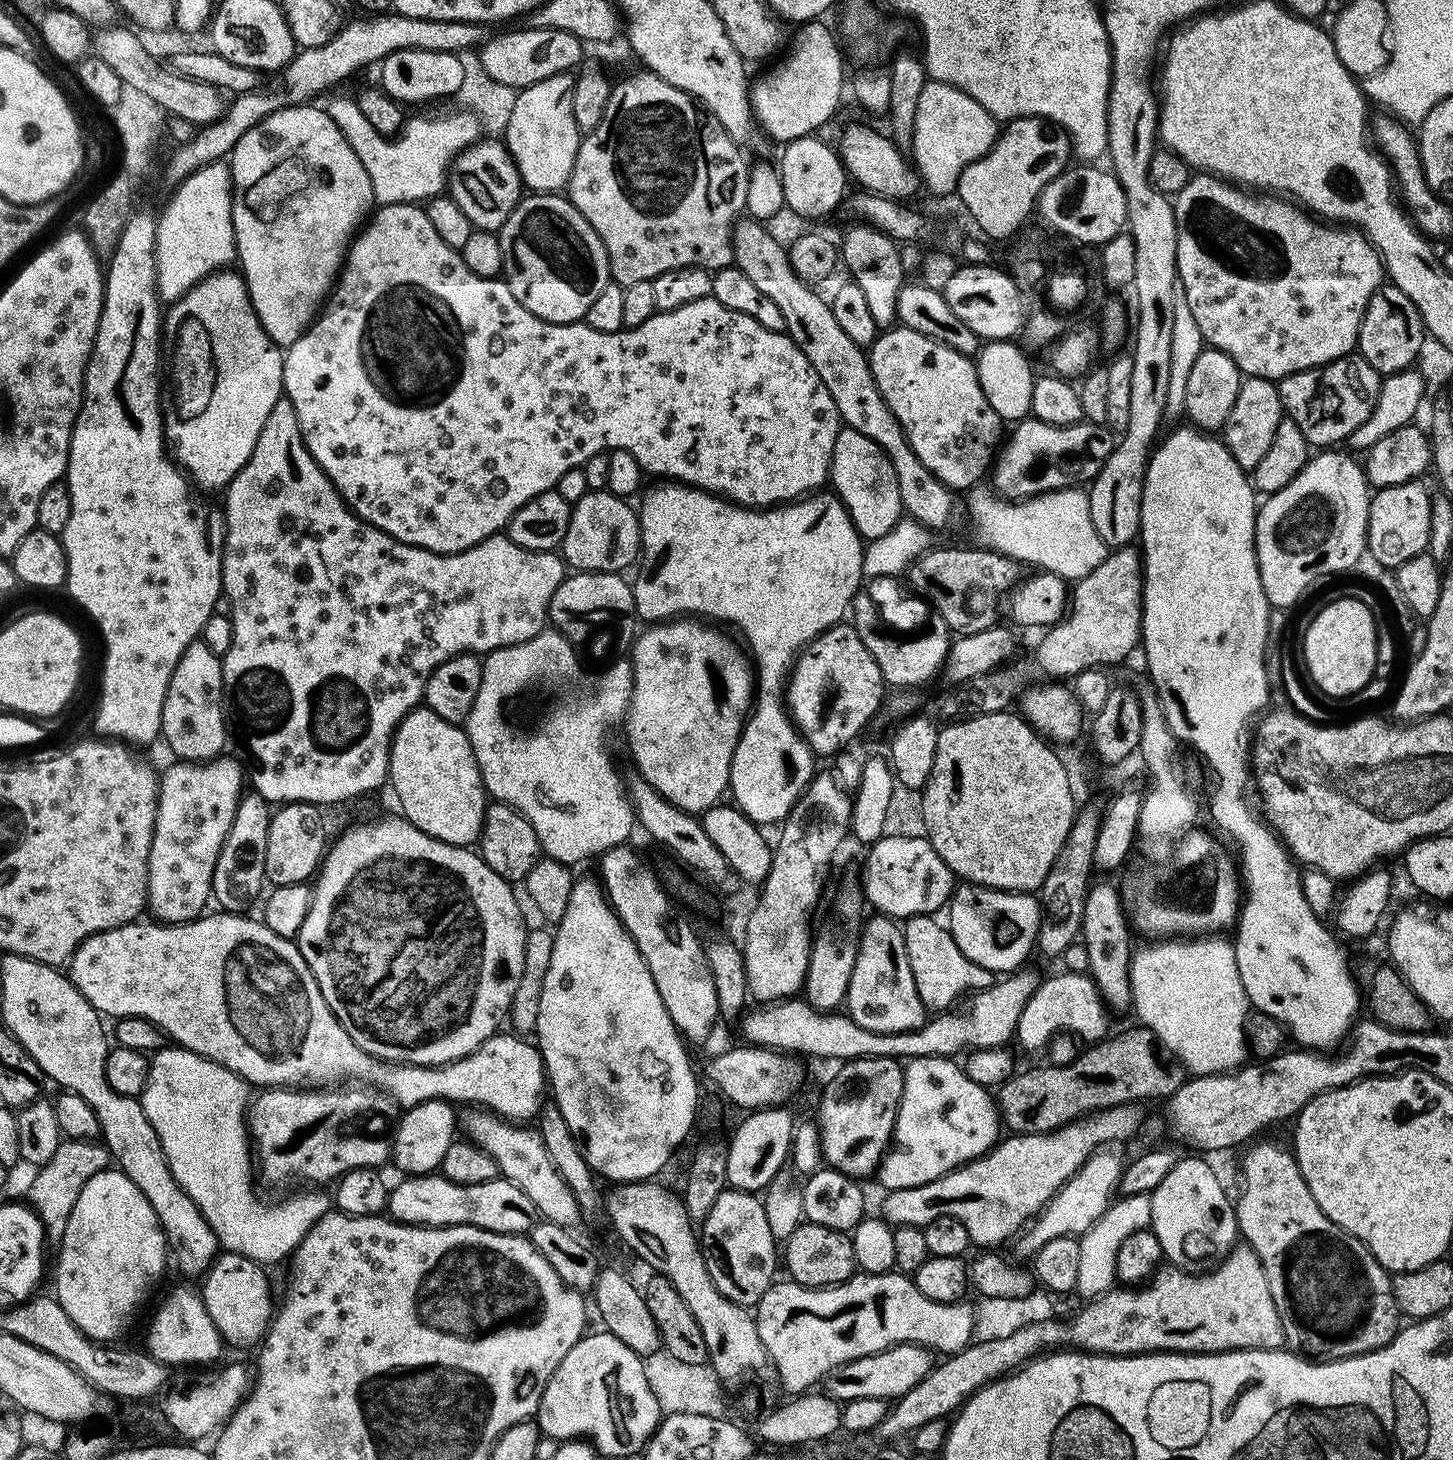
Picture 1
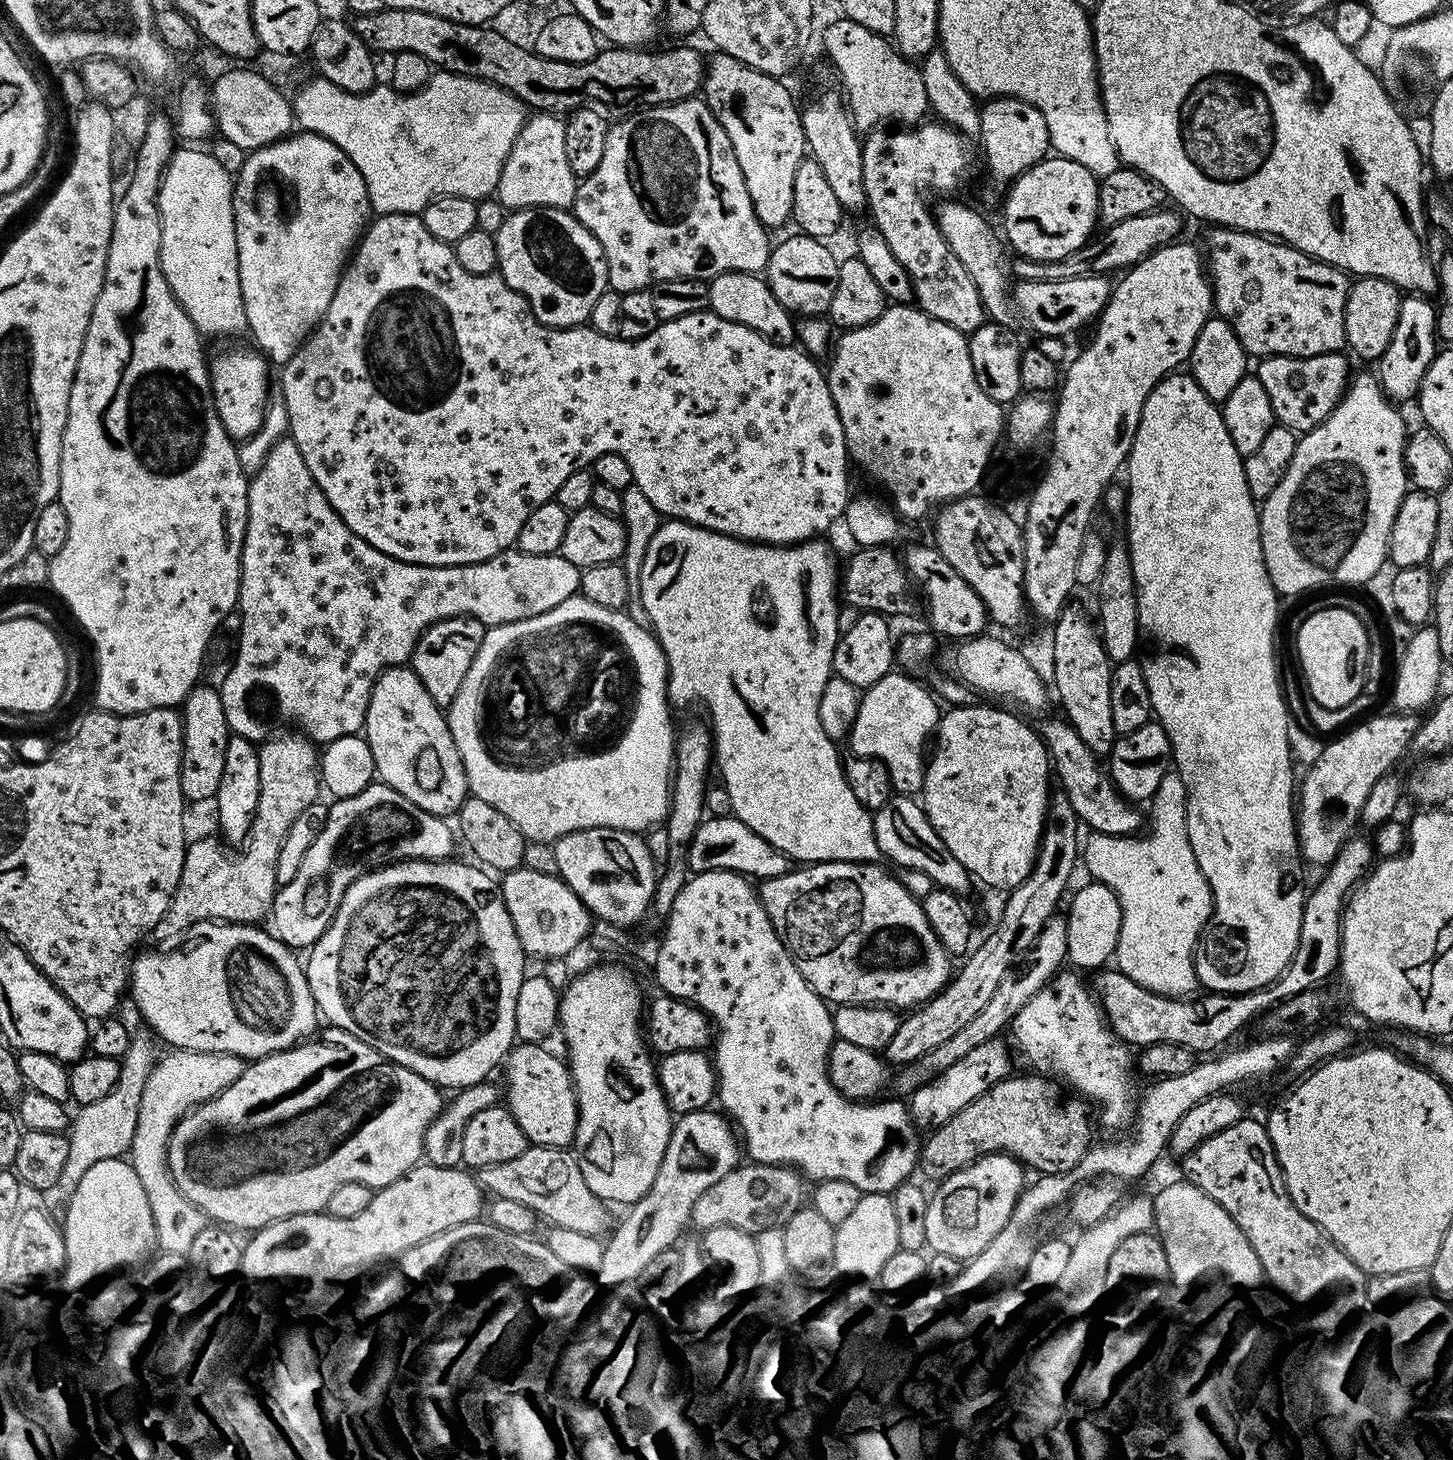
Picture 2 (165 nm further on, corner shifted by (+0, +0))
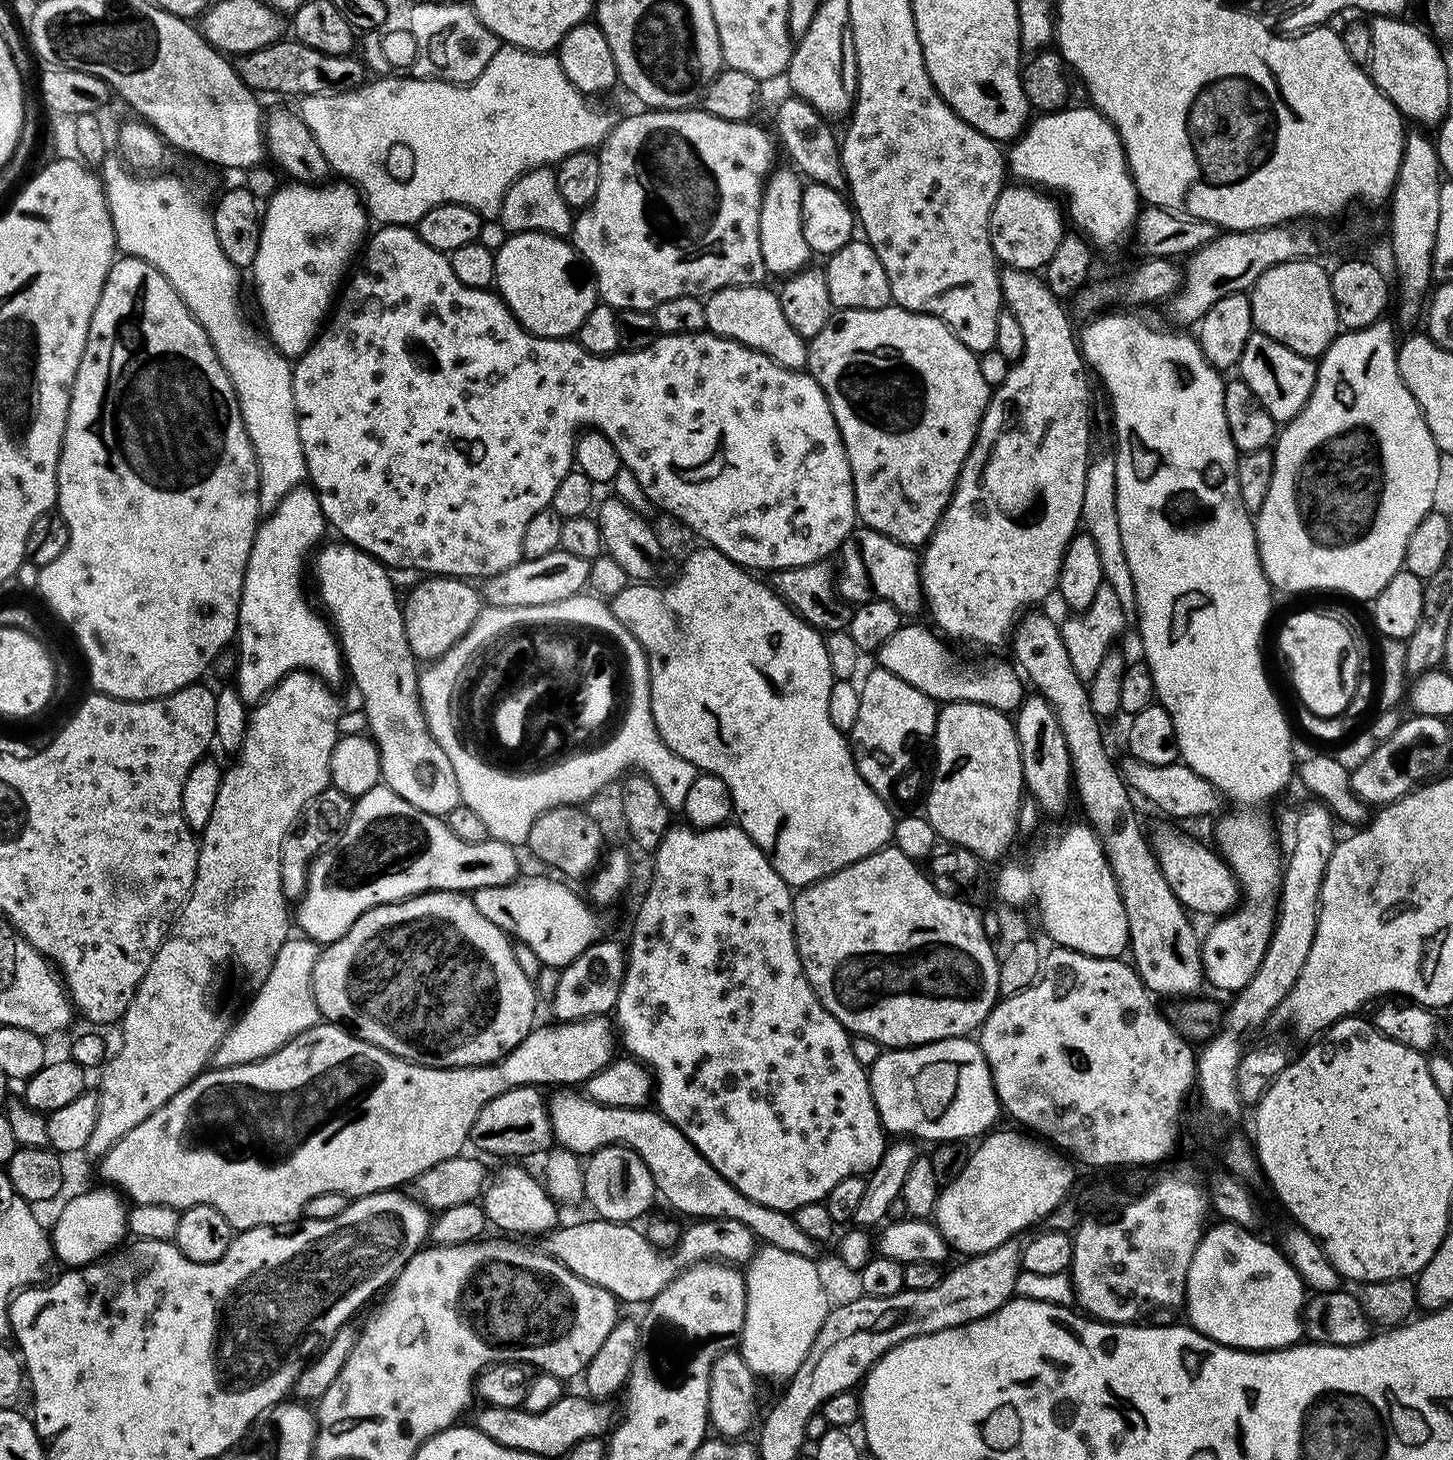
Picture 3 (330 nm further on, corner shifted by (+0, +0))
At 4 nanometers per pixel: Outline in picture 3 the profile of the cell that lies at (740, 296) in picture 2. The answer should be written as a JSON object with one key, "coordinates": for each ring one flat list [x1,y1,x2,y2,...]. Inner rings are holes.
{"coordinates":[[763,283,730,286,708,295,704,300,707,331,734,342,742,342,742,346,750,346,766,354,774,362,778,362,778,366,807,369,808,340,790,326,779,295,764,287]]}

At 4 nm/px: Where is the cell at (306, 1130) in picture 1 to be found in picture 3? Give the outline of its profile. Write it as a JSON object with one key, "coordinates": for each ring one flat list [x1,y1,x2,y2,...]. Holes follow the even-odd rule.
{"coordinates":[[607,1015,594,1016,585,1020,566,1021,564,1023,551,1022,545,1028,533,1027,531,1032,514,1046,501,1060,495,1064,479,1064,469,1068,430,1068,426,1064,414,1064,410,1060,403,1060,400,1056,390,1054,362,1038,358,1038,355,1032,336,1022,321,1022,312,1028,307,1028,302,1034,290,1038,290,1042,283,1044,277,1052,270,1054,261,1060,255,1060,249,1064,239,1064,233,1068,217,1068,205,1070,195,1076,189,1084,166,1106,154,1110,146,1122,138,1122,130,1134,126,1134,112,1147,108,1153,98,1160,98,1176,108,1186,115,1186,133,1205,138,1204,161,1204,170,1206,177,1210,193,1208,194,1206,210,1206,226,1218,228,1225,234,1230,246,1228,257,1228,263,1224,273,1226,287,1226,301,1219,306,1202,314,1198,314,1194,330,1194,341,1192,343,1196,355,1198,358,1196,369,1196,372,1192,387,1192,399,1189,400,1184,415,1181,430,1166,434,1166,443,1160,449,1160,461,1155,469,1143,474,1118,498,1094,506,1094,511,1088,522,1086,545,1086,544,1084,556,1084,552,1086,580,1086,589,1080,598,1070,602,1070,611,1064,618,1052,618,1036,614,1031,614,1024]]}

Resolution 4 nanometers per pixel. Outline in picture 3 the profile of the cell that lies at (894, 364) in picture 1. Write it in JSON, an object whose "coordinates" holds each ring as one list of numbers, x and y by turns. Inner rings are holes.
{"coordinates":[[889,306,878,310,854,310,842,308,833,311,826,326,818,334,808,340,808,367,806,369,822,386,826,398,830,402,830,410,834,410,834,422,838,422,838,430,842,434,842,442,846,446,846,458,850,462,854,494,856,495,856,515,859,523,866,528,873,528,886,538,894,538,900,544,923,546,934,534,938,522,944,517,952,491,960,477,962,466,970,454,980,429,980,420,988,408,988,399,993,389,982,378,980,356,970,351,960,339,953,334,948,325,938,318,924,316,920,312,911,312,905,308]]}

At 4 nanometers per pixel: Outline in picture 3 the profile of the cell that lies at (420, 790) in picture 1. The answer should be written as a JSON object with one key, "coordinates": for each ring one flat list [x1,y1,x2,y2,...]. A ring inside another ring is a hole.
{"coordinates":[[347,542,339,543,325,543,315,553,310,572,311,575,312,572,316,575,316,592,324,603,323,611,330,617,336,638,342,645,347,675,350,680,352,676,364,699,364,720,368,723,367,731,380,752,383,783,394,790,394,794,406,798,410,806,418,806,418,810,441,818,447,817,450,810,461,804,458,778,454,778,454,766,450,766,450,758,446,758,442,746,434,742,420,705,418,661,410,650,410,642,406,642,402,604,398,596,396,600,396,588,388,577,389,569,369,552,363,552]]}

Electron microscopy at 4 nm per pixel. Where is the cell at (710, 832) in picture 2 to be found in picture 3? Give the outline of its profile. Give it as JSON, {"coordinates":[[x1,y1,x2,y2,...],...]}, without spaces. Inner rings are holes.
{"coordinates":[[523,876,502,886,482,886,471,893,474,906,513,941,530,946,541,965,563,969,605,935,604,920,585,897,584,901,574,889,567,888,563,879]]}

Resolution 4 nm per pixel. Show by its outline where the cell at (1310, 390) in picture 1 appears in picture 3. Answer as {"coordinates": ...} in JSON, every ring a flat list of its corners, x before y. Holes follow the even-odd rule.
{"coordinates":[[1253,331,1252,336,1246,338,1246,346,1242,346,1238,376,1246,382,1246,386,1250,386,1250,390,1254,390,1254,398,1266,406,1270,418,1283,426,1306,406,1314,390,1316,366,1317,361,1313,357,1298,354,1290,350,1290,346,1282,346,1282,342,1274,342,1274,338]]}

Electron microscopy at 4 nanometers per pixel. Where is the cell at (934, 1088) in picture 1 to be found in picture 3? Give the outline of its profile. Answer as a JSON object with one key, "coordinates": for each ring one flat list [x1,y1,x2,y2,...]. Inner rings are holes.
{"coordinates":[[673,826,669,828,666,835,662,838,662,842,656,847,654,853,656,861,652,864,652,881,648,884,648,893,645,894,644,901,641,902,640,909,636,912,636,921,632,924,632,941,626,944,625,976,622,978,621,993,618,994,617,1004,614,1009,614,1024,618,1029,618,1040,622,1045,623,1051,625,1048,628,1051,625,1053,631,1059,639,1060,645,1068,651,1071,654,1077,654,1104,658,1111,670,1123,678,1126,678,1130,682,1130,682,1134,686,1134,686,1138,698,1149,702,1154,702,1158,706,1158,706,1162,710,1162,710,1166,714,1166,714,1170,718,1170,718,1174,722,1174,722,1178,726,1178,726,1182,730,1182,730,1186,734,1186,734,1190,738,1190,738,1194,746,1194,746,1198,750,1198,762,1206,770,1206,770,1210,782,1210,783,1212,795,1214,802,1206,819,1204,827,1200,830,1190,834,1190,834,1186,838,1186,838,1182,842,1182,842,1178,850,1178,851,1176,867,1177,869,1173,878,1167,879,1160,882,1158,886,1147,884,1124,880,1120,876,1103,872,1097,872,1091,868,1085,868,1072,865,1065,860,1064,858,1058,854,1058,854,1050,852,1049,853,1037,840,1025,838,1018,834,1018,834,1014,830,1014,830,1010,826,1010,822,1006,822,1002,814,994,810,982,804,977,802,962,796,949,796,935,794,934,794,918,792,917,793,889,776,873,774,866,766,858,766,854,746,835,743,828,739,826,721,826,697,830,691,826,683,827]]}

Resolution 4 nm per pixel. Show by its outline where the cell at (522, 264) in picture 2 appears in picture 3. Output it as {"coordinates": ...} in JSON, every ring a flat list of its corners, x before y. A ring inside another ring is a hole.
{"coordinates":[[514,232,509,235,508,241,496,252,494,288,526,331,555,340,579,333,582,322,586,322,586,314,590,314,598,303,596,279,587,262,565,237,551,236,545,232]]}

